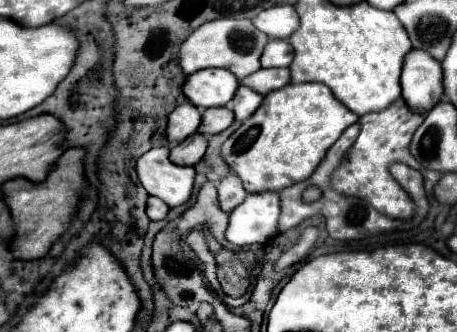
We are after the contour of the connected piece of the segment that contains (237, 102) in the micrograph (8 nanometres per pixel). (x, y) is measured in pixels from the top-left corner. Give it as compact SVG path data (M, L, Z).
M240 85L236 89L236 95L234 95L232 103L230 103L230 109L234 113L234 119L238 123L242 123L242 121L246 121L258 109L260 103L262 103L262 95L258 95L252 89L246 89L246 87Z

